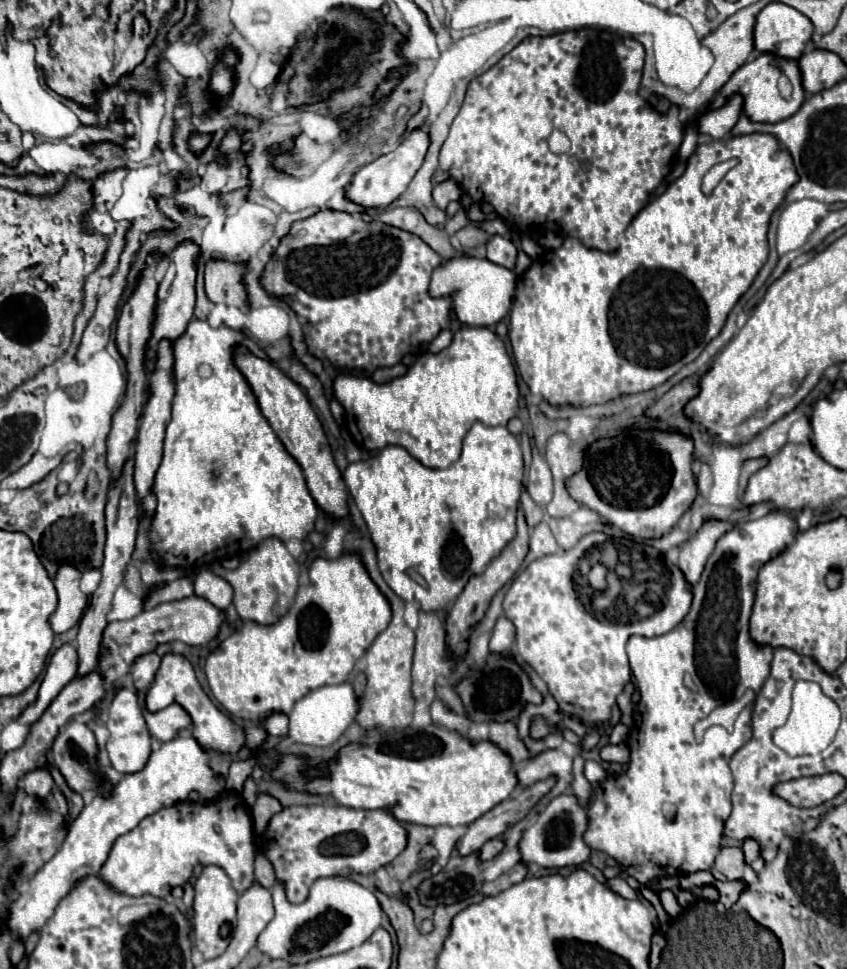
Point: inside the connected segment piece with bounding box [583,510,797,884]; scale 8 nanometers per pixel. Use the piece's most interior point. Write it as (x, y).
(668, 810)

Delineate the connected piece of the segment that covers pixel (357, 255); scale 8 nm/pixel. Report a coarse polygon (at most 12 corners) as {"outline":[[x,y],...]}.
{"outline":[[323,208],[261,286],[315,358],[399,364],[451,328],[443,258],[407,230]]}

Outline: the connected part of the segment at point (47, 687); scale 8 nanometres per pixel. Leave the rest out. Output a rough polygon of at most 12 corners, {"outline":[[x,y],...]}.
{"outline":[[63,644],[49,660],[37,702],[17,718],[33,724],[77,676],[77,650]]}

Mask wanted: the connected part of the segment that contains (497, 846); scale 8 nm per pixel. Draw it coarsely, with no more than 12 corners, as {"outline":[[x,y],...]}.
{"outline":[[493,838],[479,850],[479,860],[491,860],[497,856],[505,842]]}

